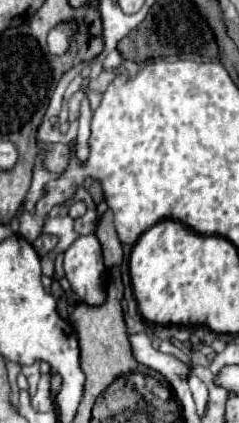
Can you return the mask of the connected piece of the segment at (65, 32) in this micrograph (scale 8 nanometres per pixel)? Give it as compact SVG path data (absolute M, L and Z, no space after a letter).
M60 23L58 27L54 27L48 35L48 49L50 53L54 55L62 55L66 53L68 49L68 41L70 41L70 35L74 33L74 23Z

